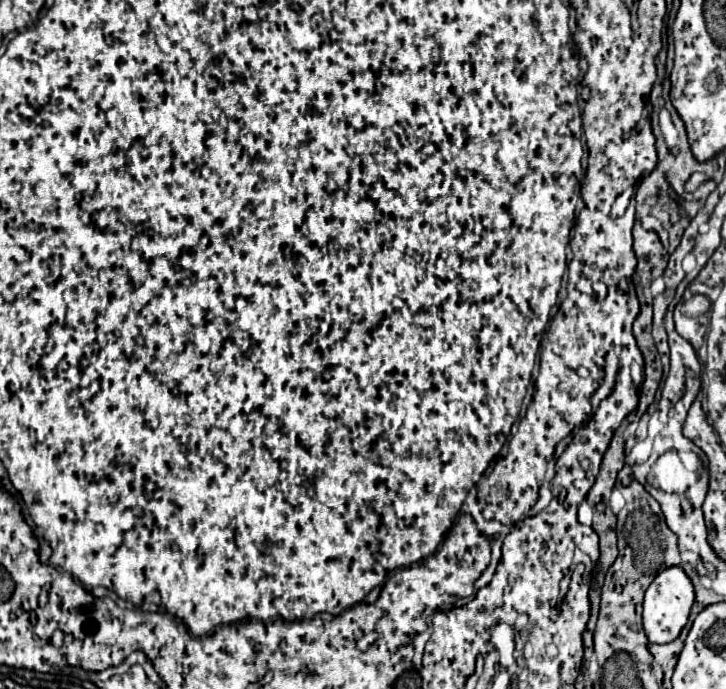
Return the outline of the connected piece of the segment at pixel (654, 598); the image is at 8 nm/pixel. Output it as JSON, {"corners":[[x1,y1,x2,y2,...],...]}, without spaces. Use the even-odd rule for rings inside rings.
{"corners":[[681,566,665,568,657,578,649,584,643,600,643,628,651,642,667,644,679,636,683,626,687,624,689,612,693,606,693,584]]}

